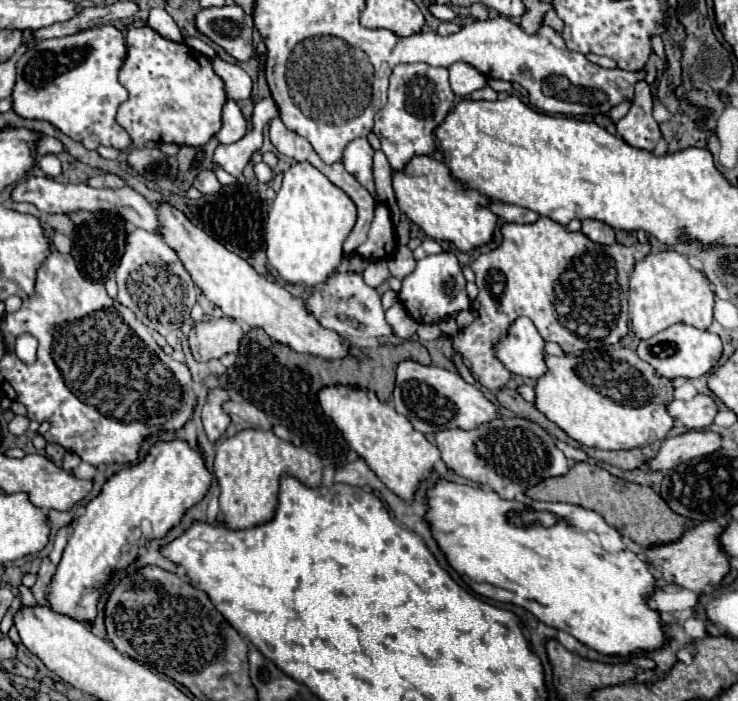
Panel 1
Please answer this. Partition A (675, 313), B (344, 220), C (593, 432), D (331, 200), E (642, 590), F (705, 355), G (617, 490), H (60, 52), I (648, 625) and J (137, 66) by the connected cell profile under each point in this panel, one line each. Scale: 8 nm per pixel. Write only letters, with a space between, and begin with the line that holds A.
A
B D
C
E I
F
G
H
J

